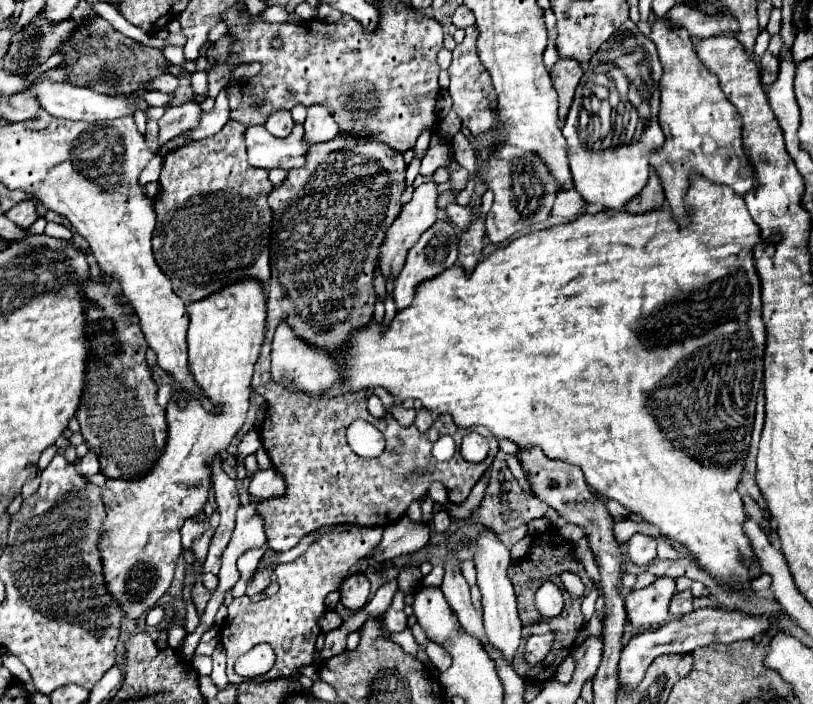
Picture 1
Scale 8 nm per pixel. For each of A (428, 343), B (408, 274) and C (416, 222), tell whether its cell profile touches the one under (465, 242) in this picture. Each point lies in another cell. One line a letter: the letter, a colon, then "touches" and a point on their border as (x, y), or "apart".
A: touches (465, 271)
B: touches (457, 248)
C: apart

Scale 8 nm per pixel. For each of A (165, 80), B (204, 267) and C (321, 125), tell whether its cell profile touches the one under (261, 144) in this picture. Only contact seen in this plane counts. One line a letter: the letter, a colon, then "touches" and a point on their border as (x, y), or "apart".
A: apart
B: touches (247, 155)
C: touches (302, 135)

